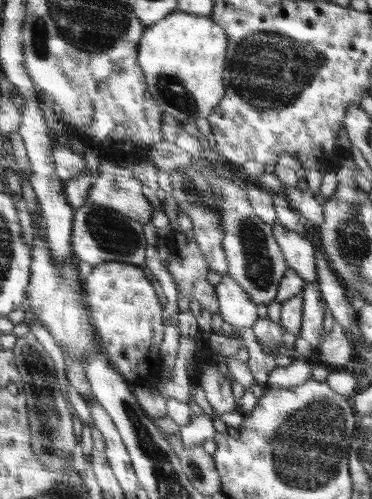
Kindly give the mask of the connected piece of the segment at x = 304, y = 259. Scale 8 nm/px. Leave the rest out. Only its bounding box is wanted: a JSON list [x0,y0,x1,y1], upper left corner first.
[272,221,318,285]

